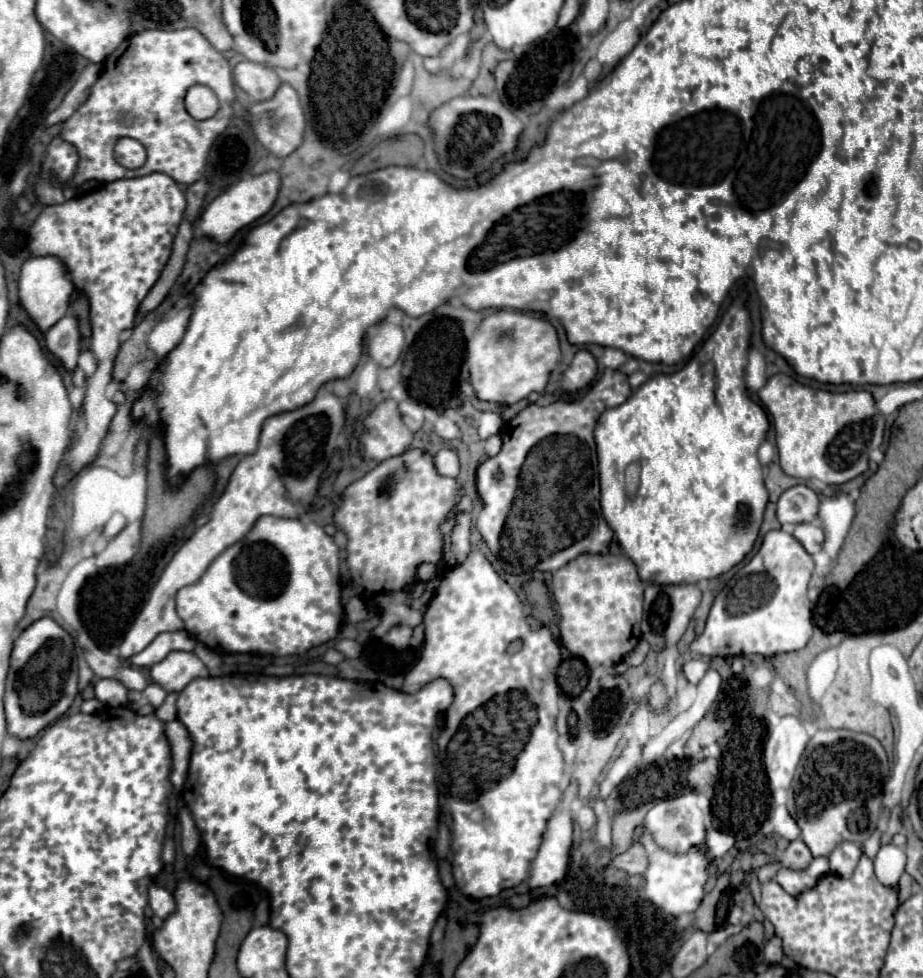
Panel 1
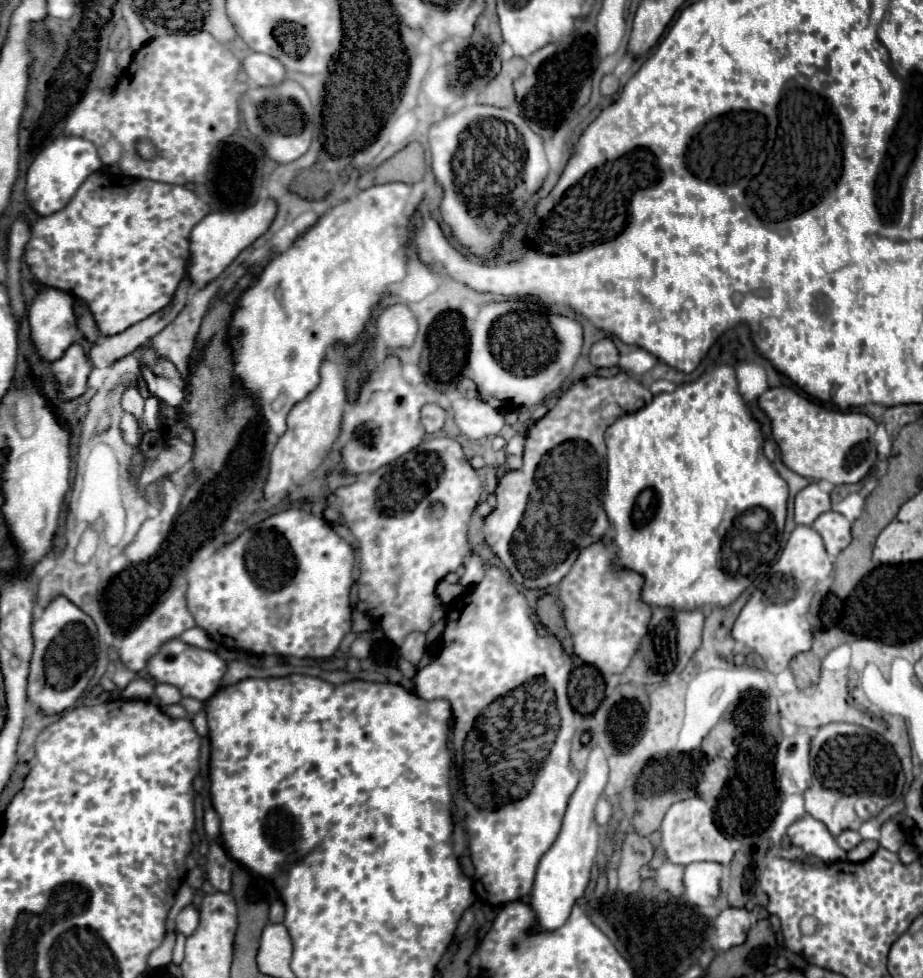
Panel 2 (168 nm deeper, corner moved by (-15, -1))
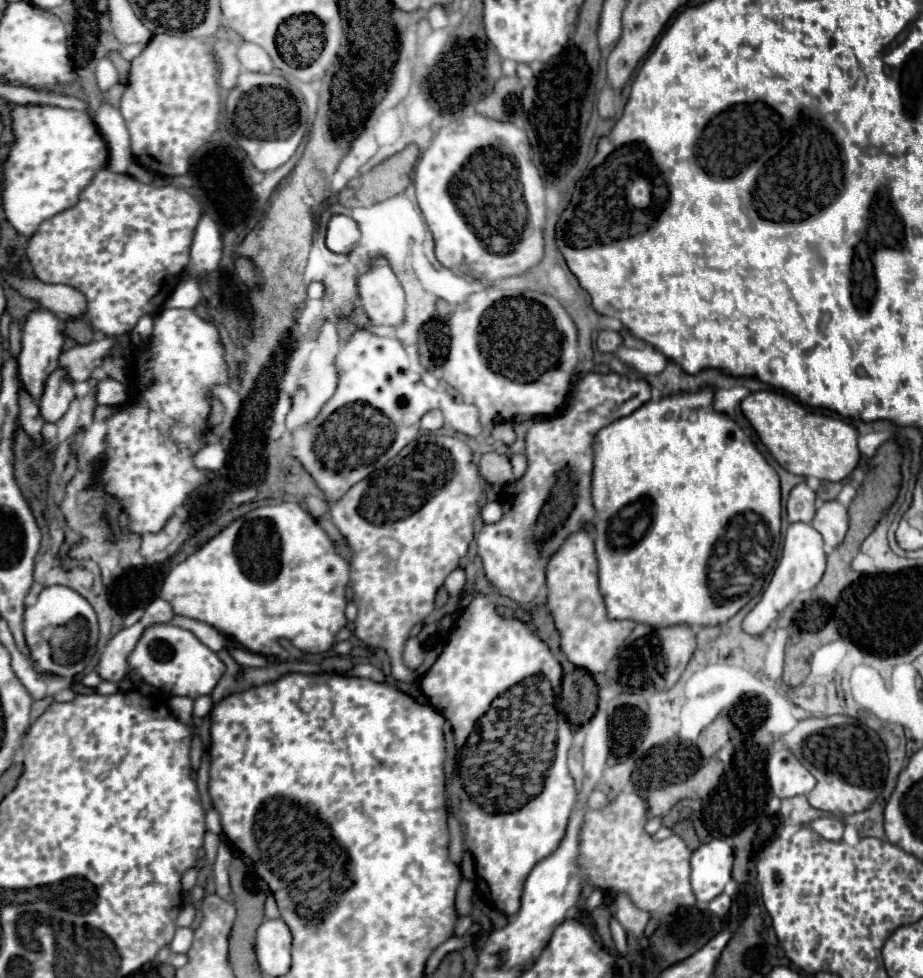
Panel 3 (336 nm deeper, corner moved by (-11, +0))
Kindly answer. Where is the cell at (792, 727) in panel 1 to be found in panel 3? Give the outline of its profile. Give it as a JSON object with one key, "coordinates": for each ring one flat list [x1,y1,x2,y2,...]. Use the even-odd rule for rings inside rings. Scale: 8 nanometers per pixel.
{"coordinates":[[786,746,770,754,766,774,770,788,778,798,808,794,816,786,814,776,800,764,800,760]]}

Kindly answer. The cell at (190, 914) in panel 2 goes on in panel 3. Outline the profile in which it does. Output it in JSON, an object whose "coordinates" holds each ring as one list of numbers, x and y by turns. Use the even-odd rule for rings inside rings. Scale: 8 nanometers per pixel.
{"coordinates":[[178,928,170,942,170,948,172,952,186,952,190,944,192,944,192,928]]}

